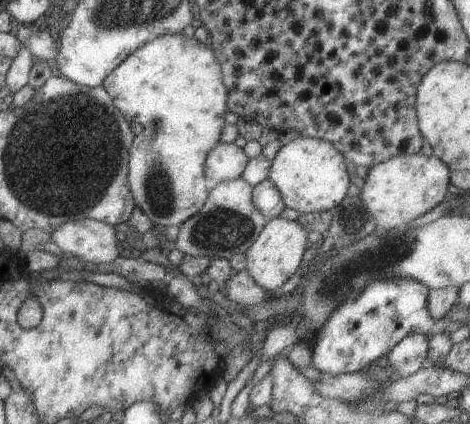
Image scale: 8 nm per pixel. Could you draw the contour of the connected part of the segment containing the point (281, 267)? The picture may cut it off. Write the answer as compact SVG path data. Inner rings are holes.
M277 217L269 219L254 242L250 244L250 248L243 253L246 274L254 280L254 284L264 288L266 292L280 289L302 262L302 256L309 245L306 235L307 232L296 221Z

